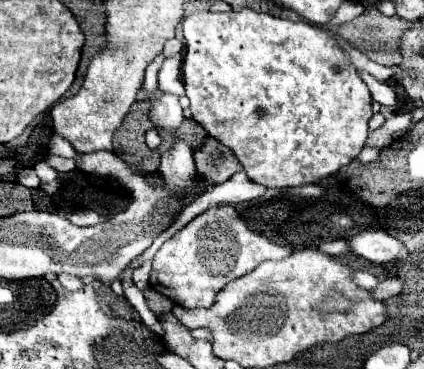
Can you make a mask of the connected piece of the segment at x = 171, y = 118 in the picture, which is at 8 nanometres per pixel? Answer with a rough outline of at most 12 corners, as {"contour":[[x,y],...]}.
{"contour":[[178,96],[154,100],[150,120],[176,130],[184,120]]}

